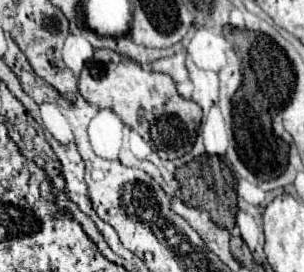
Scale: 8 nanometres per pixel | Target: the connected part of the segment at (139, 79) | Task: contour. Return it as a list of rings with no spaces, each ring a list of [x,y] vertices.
[[[95,49],[93,59],[89,59],[85,63],[85,67],[79,75],[79,93],[85,97],[85,101],[89,101],[97,107],[107,107],[107,109],[115,111],[123,119],[125,125],[135,129],[153,147],[153,151],[159,157],[177,159],[177,157],[189,153],[195,143],[197,129],[201,123],[201,107],[195,101],[183,99],[177,93],[177,87],[169,75],[157,73],[157,71],[147,71],[137,61],[133,61],[129,57],[127,59],[117,59],[117,57],[125,57],[125,55],[119,55],[111,49]]]

